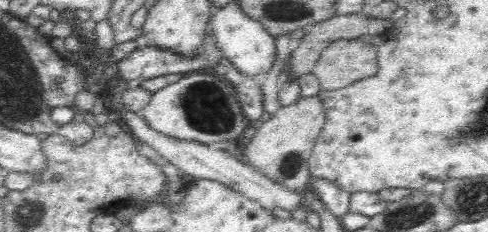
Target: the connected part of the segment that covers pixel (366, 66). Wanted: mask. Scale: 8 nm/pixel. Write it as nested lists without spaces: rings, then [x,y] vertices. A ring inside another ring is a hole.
[[[339,39],[330,43],[312,69],[324,92],[349,87],[378,73],[376,47],[357,39]]]

